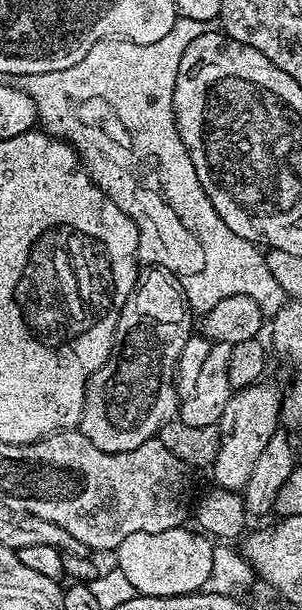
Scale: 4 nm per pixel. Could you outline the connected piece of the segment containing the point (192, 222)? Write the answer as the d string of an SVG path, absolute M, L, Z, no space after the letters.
M186 18L185 20L177 19L174 30L170 30L170 34L166 34L166 38L160 38L153 44L134 44L128 40L103 40L95 44L78 63L70 66L70 70L58 70L37 76L22 76L19 77L18 84L34 102L39 127L48 135L70 145L80 157L80 163L83 164L84 171L92 177L92 181L111 198L114 206L118 206L118 210L122 210L122 214L129 216L136 224L138 232L136 255L141 265L155 266L157 269L175 276L181 292L196 292L196 288L214 288L210 292L210 296L214 296L214 298L218 298L220 294L224 294L224 298L245 296L252 298L262 313L271 314L286 303L282 286L278 286L278 282L274 282L274 274L270 274L270 270L264 262L264 252L249 240L238 238L238 234L234 234L234 230L230 230L226 226L226 222L222 222L222 218L218 218L218 210L214 210L210 198L206 198L206 190L202 190L202 182L198 182L194 162L190 162L190 154L176 129L176 115L172 109L172 103L174 102L174 86L178 82L178 62L182 62L182 54L186 54L186 46L190 46L190 42L194 42L194 38L201 36L205 30L206 25L202 22L194 22L194 18Z

